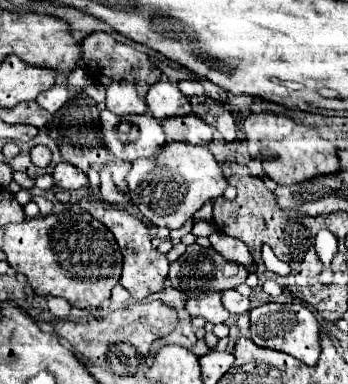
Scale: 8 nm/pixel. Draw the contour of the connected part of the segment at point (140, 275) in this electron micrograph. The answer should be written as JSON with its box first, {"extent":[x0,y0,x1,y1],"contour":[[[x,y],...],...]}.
{"extent":[80,195,170,299],"contour":[[[84,195],[80,199],[80,205],[82,209],[90,211],[98,221],[102,221],[116,237],[118,245],[120,245],[120,251],[124,255],[124,269],[122,269],[122,277],[120,277],[120,285],[134,297],[134,299],[146,299],[148,295],[160,291],[164,287],[164,281],[166,281],[166,275],[168,275],[168,269],[170,269],[170,263],[166,259],[166,255],[158,253],[152,243],[150,243],[150,233],[146,229],[146,225],[130,215],[128,211],[124,209],[118,209],[118,207],[112,207],[108,205],[104,209],[104,203],[102,201],[94,201],[92,195]]]}

